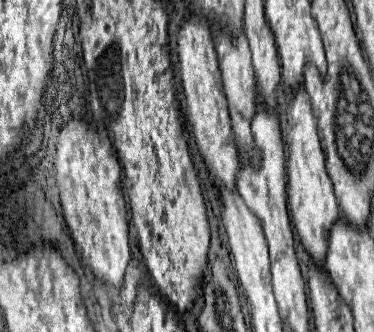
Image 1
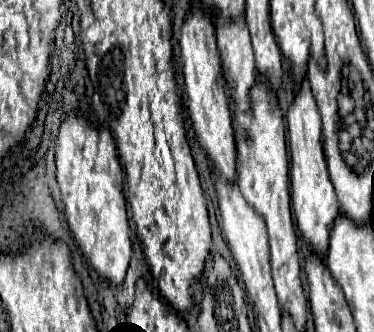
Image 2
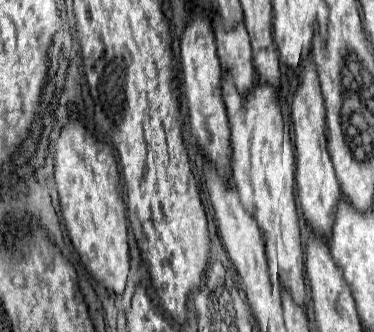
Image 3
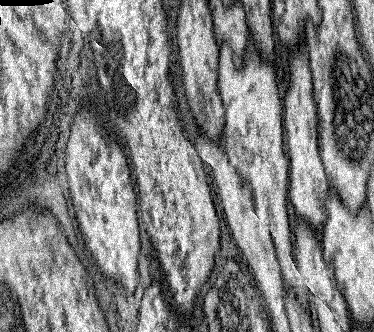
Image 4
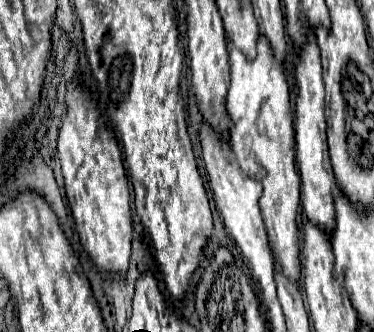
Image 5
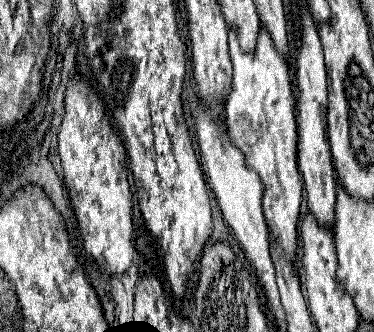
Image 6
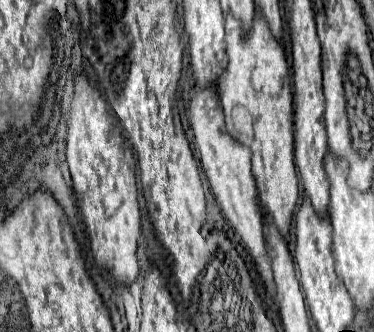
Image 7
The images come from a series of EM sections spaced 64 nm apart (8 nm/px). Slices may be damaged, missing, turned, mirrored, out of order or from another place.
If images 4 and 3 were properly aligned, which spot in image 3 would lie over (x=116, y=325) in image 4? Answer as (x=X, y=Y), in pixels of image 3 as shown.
(x=106, y=326)

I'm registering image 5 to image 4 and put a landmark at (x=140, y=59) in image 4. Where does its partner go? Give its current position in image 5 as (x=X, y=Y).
(x=148, y=68)

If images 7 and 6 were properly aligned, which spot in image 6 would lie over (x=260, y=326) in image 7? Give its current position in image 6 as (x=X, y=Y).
(x=254, y=317)

